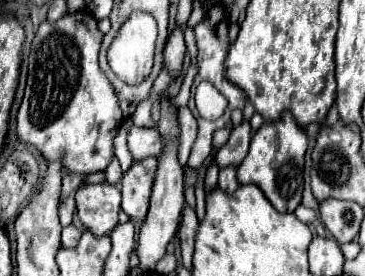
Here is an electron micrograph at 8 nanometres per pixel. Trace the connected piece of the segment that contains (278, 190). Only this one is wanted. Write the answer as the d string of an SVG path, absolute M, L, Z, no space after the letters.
M282 113L278 121L264 123L254 133L250 151L238 167L240 185L248 185L248 183L258 185L278 213L294 213L302 201L302 189L304 189L302 171L304 171L306 149L308 149L306 133L296 125L290 113Z

